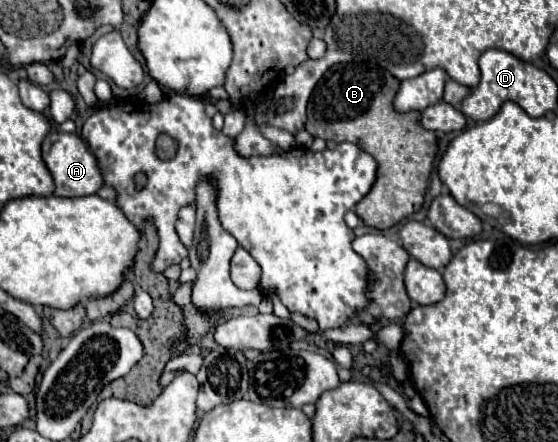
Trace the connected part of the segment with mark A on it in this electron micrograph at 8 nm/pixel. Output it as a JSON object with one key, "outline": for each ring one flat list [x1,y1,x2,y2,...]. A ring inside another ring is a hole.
{"outline":[[51,132,43,142,43,160,55,180,55,196,89,196,103,186,103,174,99,170,97,158,77,134]]}

